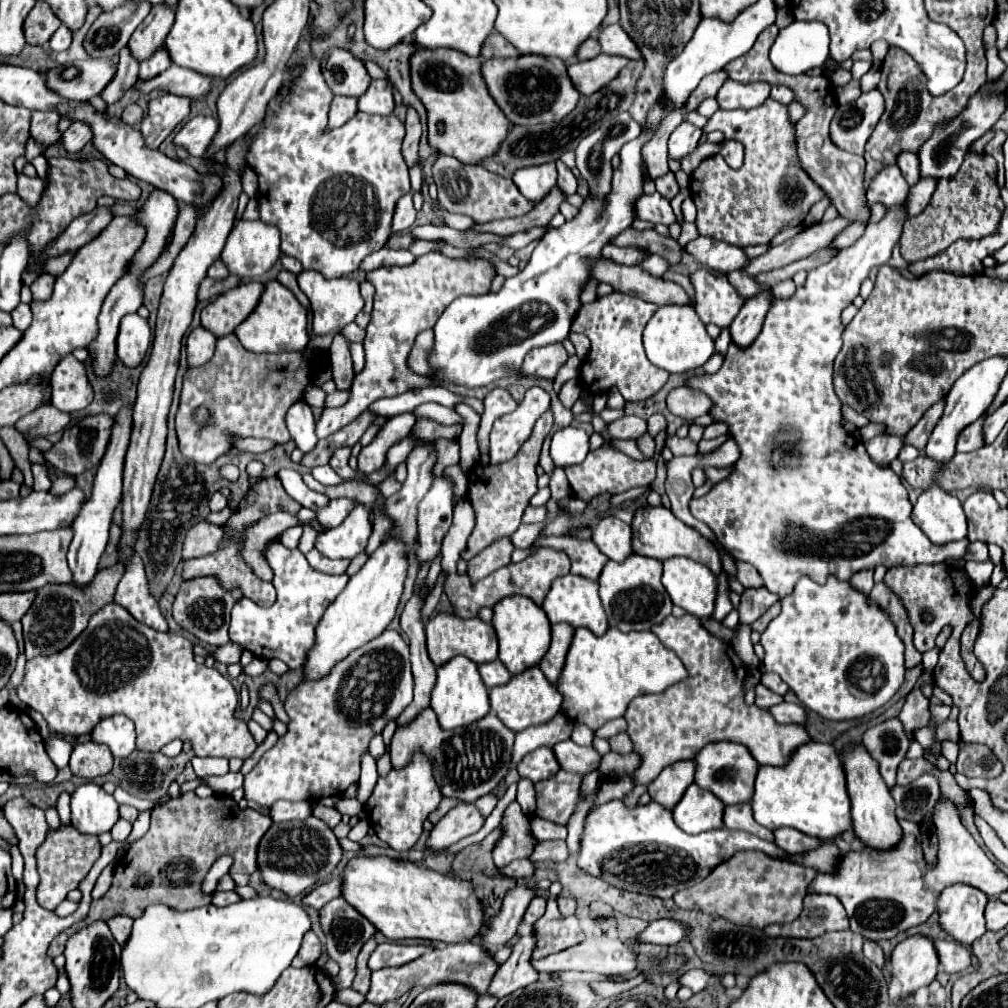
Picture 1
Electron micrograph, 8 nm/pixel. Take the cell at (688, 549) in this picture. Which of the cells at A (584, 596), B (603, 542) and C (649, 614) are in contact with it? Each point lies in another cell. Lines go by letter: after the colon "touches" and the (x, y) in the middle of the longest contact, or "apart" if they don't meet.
A: apart
B: touches (631, 539)
C: touches (648, 557)

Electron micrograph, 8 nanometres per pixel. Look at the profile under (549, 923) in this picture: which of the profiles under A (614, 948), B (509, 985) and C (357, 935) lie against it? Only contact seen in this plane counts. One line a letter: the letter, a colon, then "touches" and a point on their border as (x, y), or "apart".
A: touches (557, 951)
B: touches (534, 943)
C: apart

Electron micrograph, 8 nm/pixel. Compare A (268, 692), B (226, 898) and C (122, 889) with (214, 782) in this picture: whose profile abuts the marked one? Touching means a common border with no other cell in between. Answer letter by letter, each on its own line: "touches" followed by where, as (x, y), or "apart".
A: apart
B: apart
C: touches (221, 794)

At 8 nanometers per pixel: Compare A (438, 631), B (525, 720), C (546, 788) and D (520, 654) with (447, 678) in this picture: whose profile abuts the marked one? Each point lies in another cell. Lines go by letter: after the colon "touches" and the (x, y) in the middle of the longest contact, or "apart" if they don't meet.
A: touches (457, 655)
B: touches (489, 700)
C: apart
D: apart

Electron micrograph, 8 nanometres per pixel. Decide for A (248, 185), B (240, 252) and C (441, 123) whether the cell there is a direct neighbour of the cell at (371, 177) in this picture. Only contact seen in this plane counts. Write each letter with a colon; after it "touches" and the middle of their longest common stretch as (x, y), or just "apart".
A: touches (258, 179)
B: touches (277, 232)
C: apart

